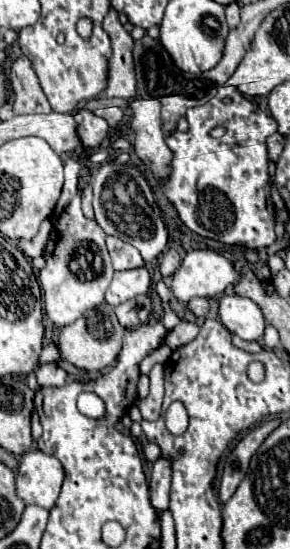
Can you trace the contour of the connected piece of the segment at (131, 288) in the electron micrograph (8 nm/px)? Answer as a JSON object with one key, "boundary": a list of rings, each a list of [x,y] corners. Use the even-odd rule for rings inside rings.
{"boundary":[[[145,267],[129,269],[129,271],[115,271],[113,281],[105,293],[105,301],[111,307],[117,307],[123,301],[129,301],[137,295],[145,295],[151,287],[151,273]]]}

